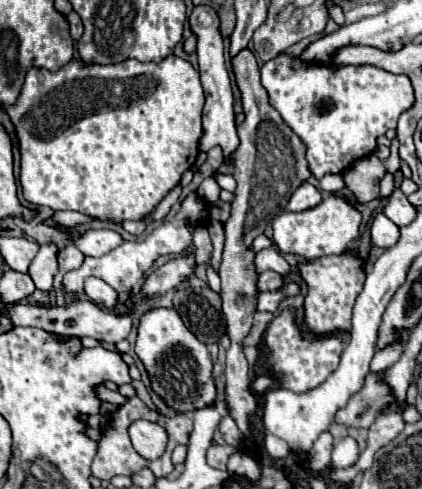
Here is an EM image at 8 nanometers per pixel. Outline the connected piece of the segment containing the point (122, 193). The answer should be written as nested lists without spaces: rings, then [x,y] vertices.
[[[175,54],[157,64],[125,60],[109,66],[69,62],[57,72],[31,68],[17,104],[5,108],[19,136],[19,180],[25,200],[33,206],[75,210],[113,224],[147,218],[163,196],[179,184],[183,172],[195,164],[203,134],[203,102],[199,72]]]

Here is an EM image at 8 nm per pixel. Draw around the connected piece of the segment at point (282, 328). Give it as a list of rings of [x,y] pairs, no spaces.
[[[285,310],[281,316],[275,316],[265,330],[265,344],[269,350],[269,368],[275,378],[281,380],[283,388],[289,388],[293,392],[307,392],[315,386],[319,386],[339,364],[343,342],[339,336],[311,336],[301,334],[299,326],[295,324],[295,312]]]

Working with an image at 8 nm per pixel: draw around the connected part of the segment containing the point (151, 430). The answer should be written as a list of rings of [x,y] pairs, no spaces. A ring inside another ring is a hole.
[[[145,420],[133,422],[129,426],[129,436],[137,454],[141,454],[147,462],[157,460],[165,452],[165,446],[169,440],[169,436],[165,434],[165,430],[161,430],[161,426]]]

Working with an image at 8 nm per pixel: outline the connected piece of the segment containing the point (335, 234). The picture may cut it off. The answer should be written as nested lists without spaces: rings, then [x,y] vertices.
[[[329,194],[321,204],[303,212],[283,212],[273,220],[273,240],[283,252],[297,254],[301,258],[321,258],[331,254],[343,254],[349,244],[359,238],[361,226],[359,208],[341,194]]]

